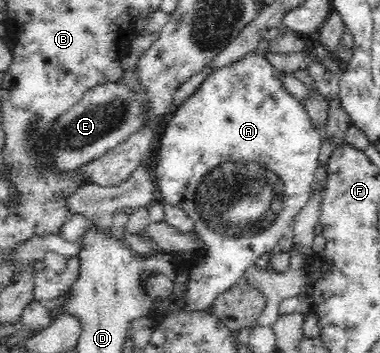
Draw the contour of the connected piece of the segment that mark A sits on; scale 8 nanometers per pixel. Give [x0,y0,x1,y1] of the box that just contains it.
[152,53,322,310]

